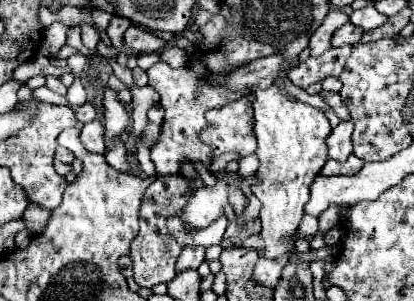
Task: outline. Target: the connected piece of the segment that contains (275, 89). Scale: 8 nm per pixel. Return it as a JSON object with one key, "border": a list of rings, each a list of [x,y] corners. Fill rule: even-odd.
{"border":[[[273,85],[269,89],[255,91],[255,137],[257,137],[257,159],[259,169],[255,177],[259,183],[251,187],[253,195],[261,201],[261,237],[265,239],[263,257],[277,259],[291,251],[291,245],[281,241],[283,235],[291,235],[297,231],[303,205],[309,199],[309,185],[319,175],[321,167],[327,163],[327,135],[331,133],[331,125],[321,109],[291,101],[281,93],[281,85]]]}

